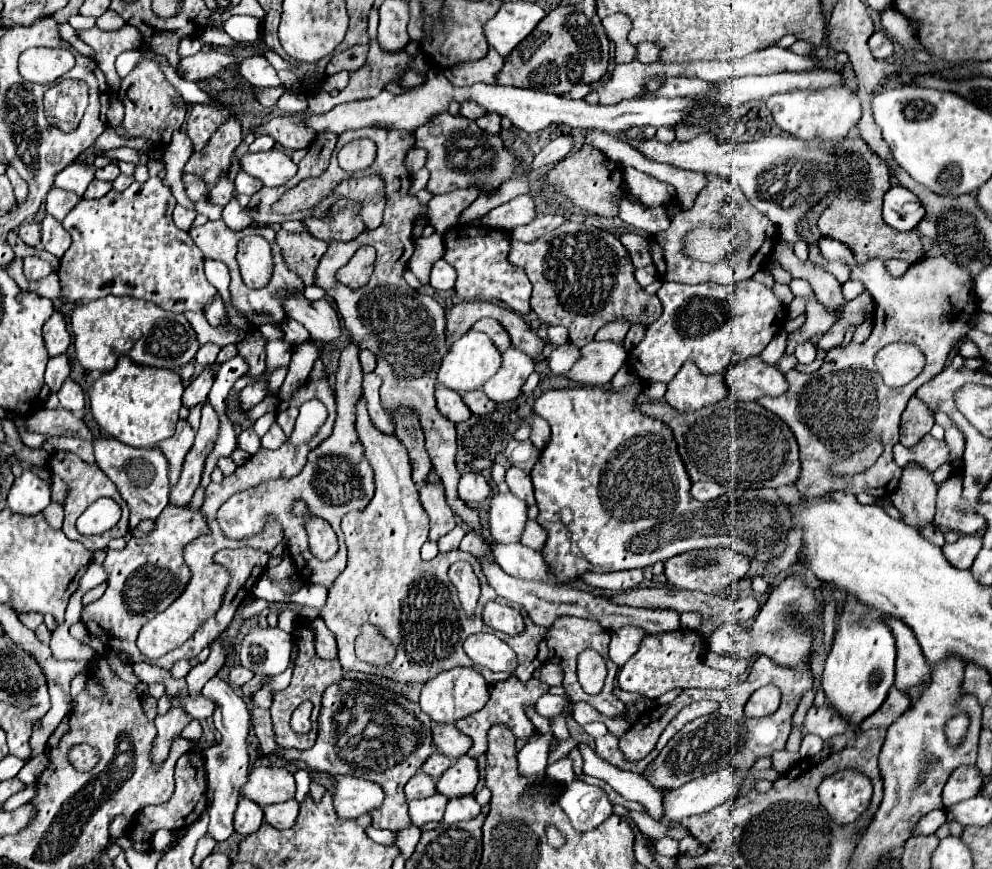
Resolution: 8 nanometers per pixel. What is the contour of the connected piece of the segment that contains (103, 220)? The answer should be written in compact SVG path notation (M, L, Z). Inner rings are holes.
M148 178L146 182L132 182L124 192L110 190L98 200L82 198L78 206L64 218L64 228L72 236L72 246L60 260L60 282L62 296L66 302L88 302L108 294L134 296L150 300L156 306L172 312L204 312L216 294L216 288L206 280L204 258L188 232L178 230L172 222L172 210L176 200L172 192L160 182L160 178Z

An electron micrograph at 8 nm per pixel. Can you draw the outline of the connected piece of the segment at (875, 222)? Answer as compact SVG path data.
M846 136L834 148L836 152L836 172L838 184L832 192L830 206L822 212L818 220L818 230L822 236L840 240L846 244L860 264L870 258L898 258L906 260L910 266L924 258L924 248L918 232L898 232L882 220L882 200L890 190L890 168L878 158L876 152L860 136Z

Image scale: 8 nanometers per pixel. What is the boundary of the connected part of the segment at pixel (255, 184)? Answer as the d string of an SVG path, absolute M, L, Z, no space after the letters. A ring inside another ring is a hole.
M240 170L234 178L234 184L236 184L236 194L246 194L246 196L252 196L254 192L258 192L262 188L262 182L250 174L246 174L244 170Z

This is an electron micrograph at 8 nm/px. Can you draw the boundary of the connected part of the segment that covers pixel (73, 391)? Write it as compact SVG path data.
M66 380L64 386L60 388L58 392L58 398L60 398L60 408L64 410L70 410L70 412L82 412L84 410L84 392L82 388L74 382L74 380Z

